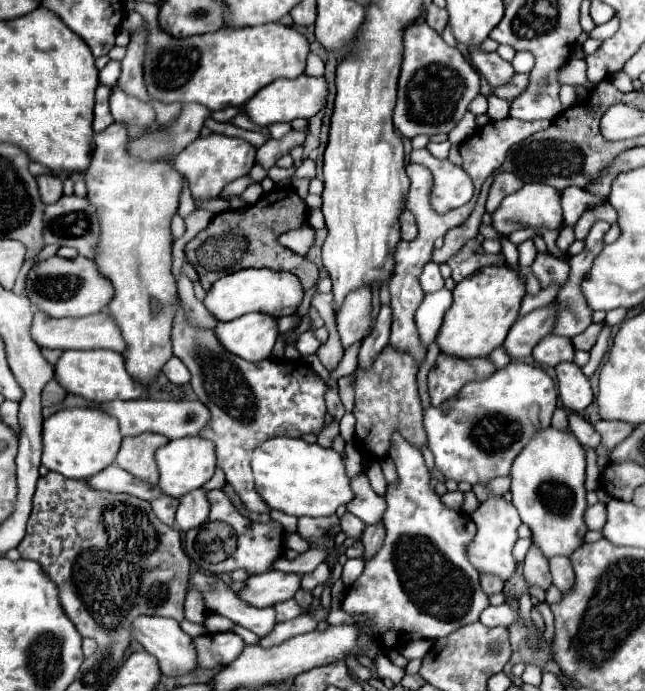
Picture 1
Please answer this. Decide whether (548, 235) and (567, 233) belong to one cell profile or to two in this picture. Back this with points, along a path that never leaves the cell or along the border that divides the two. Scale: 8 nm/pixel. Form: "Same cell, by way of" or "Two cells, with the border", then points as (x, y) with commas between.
Two cells, with the border (560, 230), (556, 245), (562, 252), (568, 252)

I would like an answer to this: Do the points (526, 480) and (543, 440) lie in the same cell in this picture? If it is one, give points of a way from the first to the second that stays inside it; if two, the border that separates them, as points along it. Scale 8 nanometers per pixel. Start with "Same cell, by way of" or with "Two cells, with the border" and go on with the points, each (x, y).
Same cell, by way of (545, 461)

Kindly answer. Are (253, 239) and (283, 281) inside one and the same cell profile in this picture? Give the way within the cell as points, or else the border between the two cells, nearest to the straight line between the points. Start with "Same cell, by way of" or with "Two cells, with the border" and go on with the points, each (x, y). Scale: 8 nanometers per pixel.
Two cells, with the border (216, 281), (223, 278), (223, 276), (227, 276), (227, 274), (243, 270), (243, 268), (270, 268), (276, 271), (287, 271), (297, 276), (305, 292)

